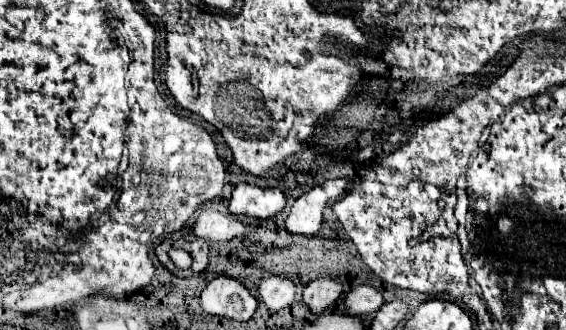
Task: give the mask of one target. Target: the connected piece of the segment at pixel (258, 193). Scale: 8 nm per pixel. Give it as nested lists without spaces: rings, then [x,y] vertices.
[[[248,183],[236,185],[228,209],[234,215],[248,215],[256,219],[270,219],[286,207],[286,195],[280,189],[256,187]]]

